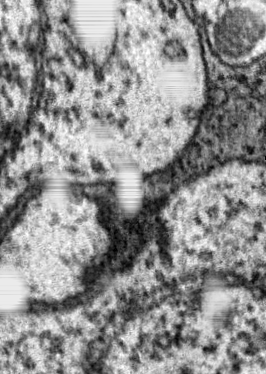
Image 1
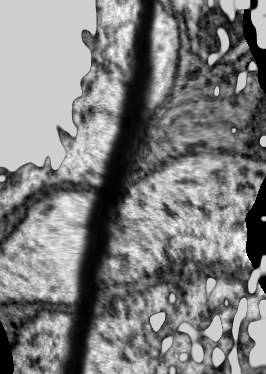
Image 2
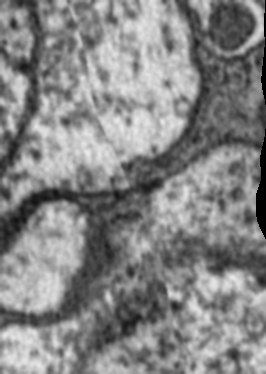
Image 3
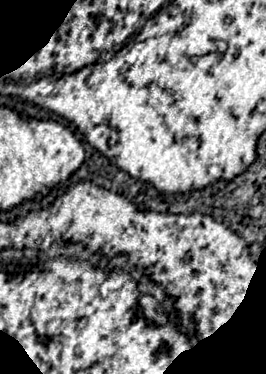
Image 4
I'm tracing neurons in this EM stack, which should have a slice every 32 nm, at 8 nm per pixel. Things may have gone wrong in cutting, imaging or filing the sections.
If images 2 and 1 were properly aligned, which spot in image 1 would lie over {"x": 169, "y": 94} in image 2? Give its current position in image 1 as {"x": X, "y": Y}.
{"x": 209, "y": 97}

